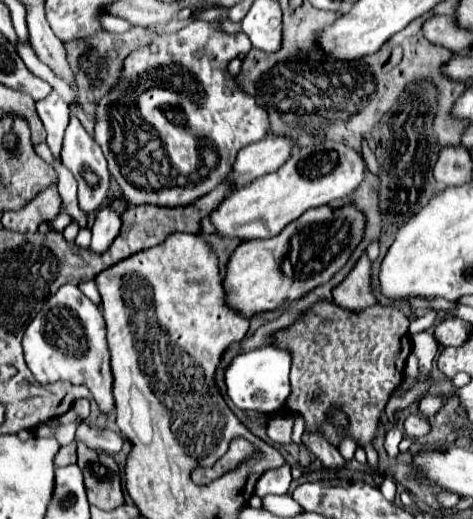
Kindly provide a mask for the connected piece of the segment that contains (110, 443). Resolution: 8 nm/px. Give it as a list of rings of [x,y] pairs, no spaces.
[[[82,424],[76,430],[76,438],[74,438],[74,442],[84,442],[88,448],[102,450],[106,454],[120,452],[122,440],[124,438],[114,430],[96,430],[96,428],[90,428],[88,424]]]

